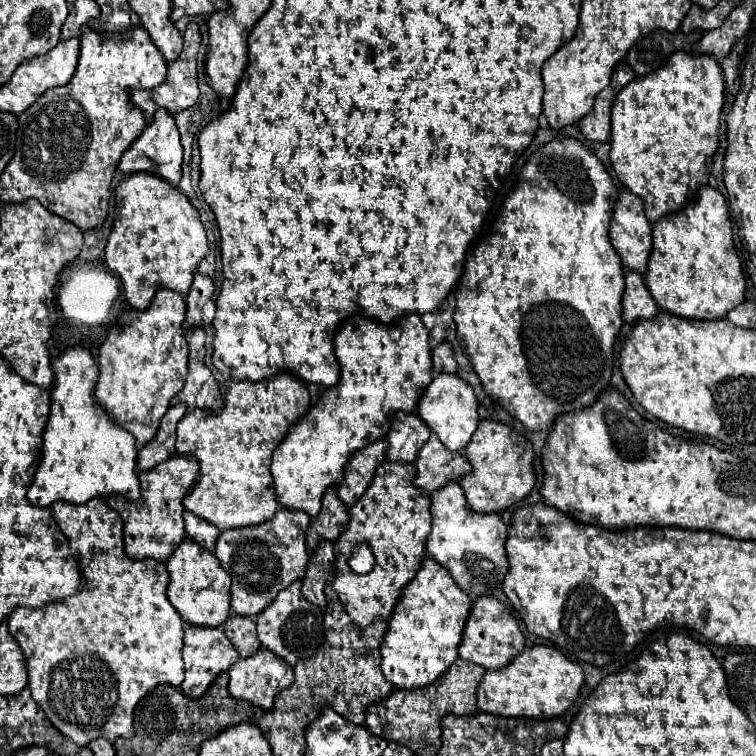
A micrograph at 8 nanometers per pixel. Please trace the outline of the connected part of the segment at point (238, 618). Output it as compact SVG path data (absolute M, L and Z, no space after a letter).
M230 615L228 621L222 625L222 629L242 659L254 655L254 651L260 647L254 619L246 619L242 615Z

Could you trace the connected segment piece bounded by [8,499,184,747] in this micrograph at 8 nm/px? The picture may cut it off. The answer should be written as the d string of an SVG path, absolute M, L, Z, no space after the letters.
M92 499L84 505L72 505L72 503L54 503L52 505L52 517L58 523L60 531L66 535L72 553L78 557L78 565L80 565L80 575L82 575L82 583L78 587L78 591L62 601L62 603L48 603L42 609L30 611L26 607L18 607L16 611L10 613L8 617L8 629L10 635L18 641L18 645L22 647L24 655L26 655L26 663L28 663L28 689L32 691L32 699L42 707L42 711L46 713L46 717L50 719L50 723L66 737L70 737L76 745L86 747L90 741L94 739L106 739L110 743L114 743L116 739L130 739L134 737L134 709L140 703L140 699L152 691L158 685L172 685L172 687L180 687L182 679L184 679L184 661L182 658L183 648L183 621L180 615L176 613L176 609L170 605L168 597L166 597L166 587L168 587L168 569L164 563L154 561L154 559L130 559L124 553L124 535L122 535L122 519L116 511L112 511L104 499Z

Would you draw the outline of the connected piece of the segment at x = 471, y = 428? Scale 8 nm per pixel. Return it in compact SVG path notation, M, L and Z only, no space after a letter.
M440 373L432 379L432 383L426 387L420 403L418 403L418 415L422 421L430 427L430 431L442 441L442 445L454 453L462 453L466 445L470 443L480 417L478 417L478 399L472 391L472 387L462 381L458 375Z

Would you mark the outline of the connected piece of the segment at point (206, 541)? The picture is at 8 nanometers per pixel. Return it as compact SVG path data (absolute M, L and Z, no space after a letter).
M188 511L184 513L184 521L186 521L186 533L190 535L190 539L194 539L200 547L204 547L208 551L214 551L220 531L212 523L206 523L204 519L200 519Z

